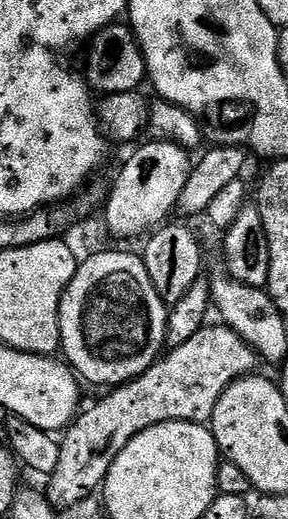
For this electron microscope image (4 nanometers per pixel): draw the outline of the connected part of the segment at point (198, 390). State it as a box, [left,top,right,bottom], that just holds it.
[48,324,259,502]

